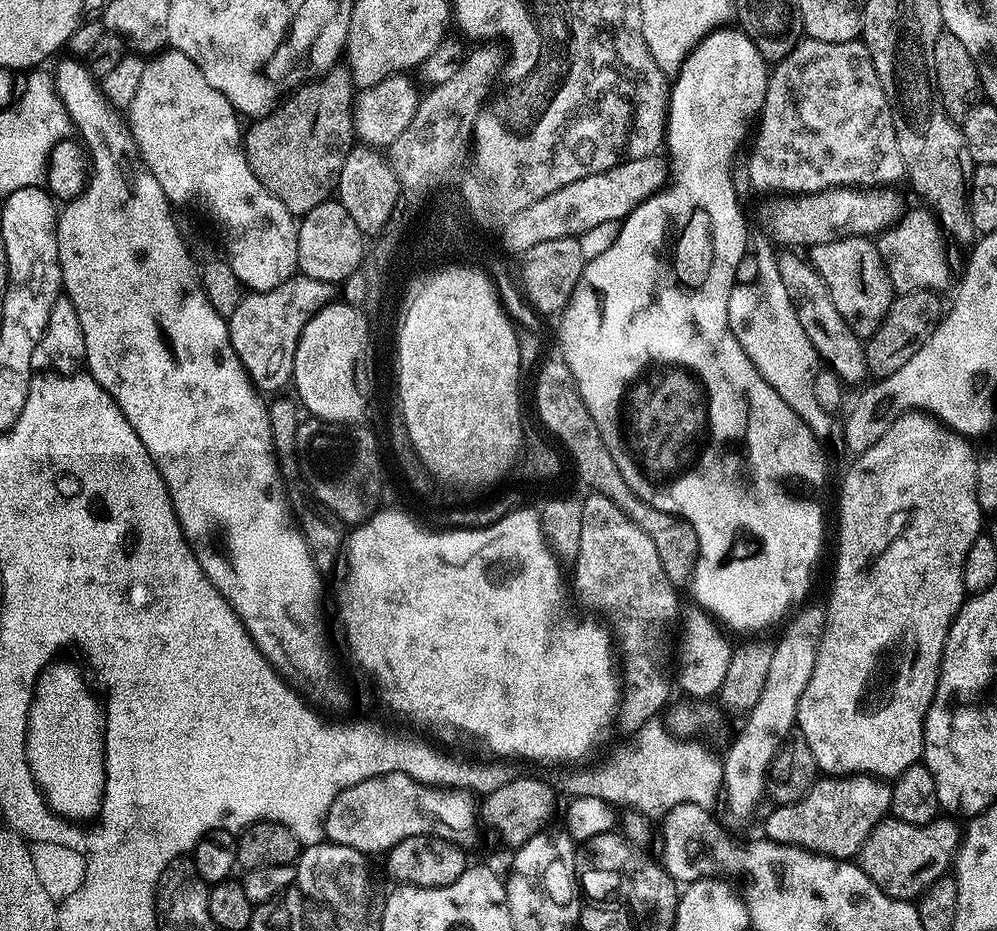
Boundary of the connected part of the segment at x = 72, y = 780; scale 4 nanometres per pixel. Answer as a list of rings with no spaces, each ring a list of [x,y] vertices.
[[[52,668],[52,672],[40,680],[36,708],[28,711],[26,758],[45,800],[72,800],[81,816],[77,817],[84,822],[99,817],[104,801],[104,740],[100,736],[100,712],[96,712],[92,696],[84,692],[84,684],[80,684],[80,676],[76,676],[72,668]]]

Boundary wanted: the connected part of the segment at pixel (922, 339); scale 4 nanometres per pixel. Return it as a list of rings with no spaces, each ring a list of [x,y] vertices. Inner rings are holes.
[[[917,290],[915,292],[905,292],[897,295],[892,301],[890,310],[878,326],[878,330],[864,344],[864,356],[868,359],[868,371],[877,377],[883,378],[894,374],[894,370],[902,370],[918,350],[934,334],[937,324],[942,319],[942,308],[940,312],[940,300],[935,291]]]

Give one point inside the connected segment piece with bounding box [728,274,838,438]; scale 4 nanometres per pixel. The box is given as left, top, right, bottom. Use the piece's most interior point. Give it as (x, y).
(762, 317)

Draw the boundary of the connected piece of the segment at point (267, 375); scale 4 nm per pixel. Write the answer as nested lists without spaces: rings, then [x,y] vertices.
[[[297,274],[269,292],[249,291],[244,300],[238,302],[238,310],[227,317],[228,333],[253,388],[267,394],[289,387],[302,330],[319,308],[333,301],[332,292],[334,286],[330,282]]]

